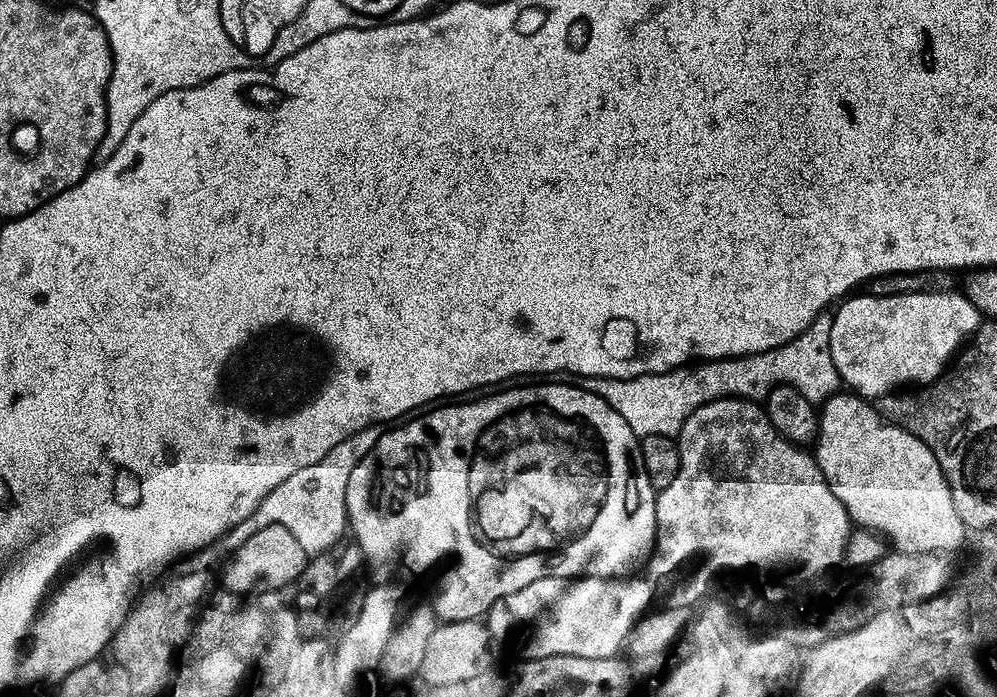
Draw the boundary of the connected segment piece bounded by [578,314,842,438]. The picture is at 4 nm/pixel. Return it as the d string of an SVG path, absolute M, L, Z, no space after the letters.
M821 314L804 332L768 352L692 362L687 366L671 368L669 372L646 374L629 380L582 376L578 384L590 394L598 394L598 398L618 410L636 437L650 434L675 437L688 415L703 404L729 398L760 398L776 384L794 386L794 390L813 402L823 402L836 395L841 391L842 381L830 354L831 325L832 316Z

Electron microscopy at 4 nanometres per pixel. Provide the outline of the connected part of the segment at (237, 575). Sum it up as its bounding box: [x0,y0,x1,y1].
[222,524,309,594]

